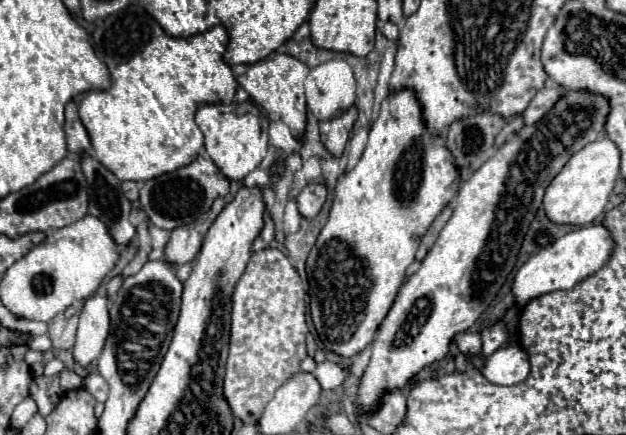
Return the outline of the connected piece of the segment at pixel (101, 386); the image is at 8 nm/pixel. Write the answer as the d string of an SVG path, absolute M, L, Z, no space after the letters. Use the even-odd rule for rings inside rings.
M88 374L84 378L84 388L98 400L104 402L108 398L108 384L100 374Z

